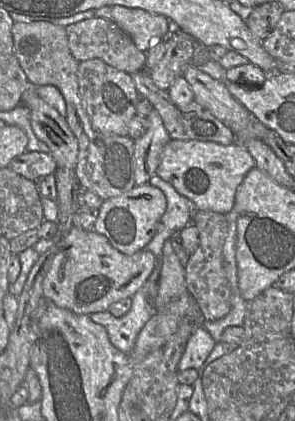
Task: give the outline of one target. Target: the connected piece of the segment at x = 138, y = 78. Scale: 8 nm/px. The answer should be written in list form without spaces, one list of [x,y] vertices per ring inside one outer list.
[[[145,70],[130,75],[138,93],[145,96],[152,104],[153,109],[160,114],[171,139],[208,141],[222,145],[232,144],[236,141],[233,131],[196,101],[193,100],[186,106],[178,106],[172,102],[168,91],[157,87]]]

